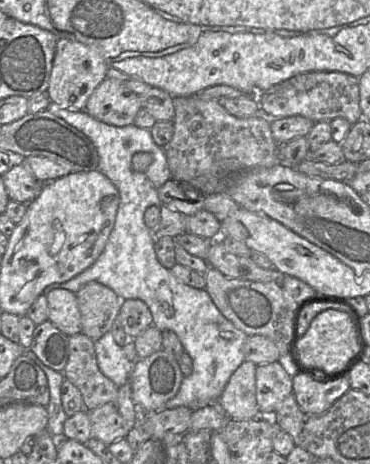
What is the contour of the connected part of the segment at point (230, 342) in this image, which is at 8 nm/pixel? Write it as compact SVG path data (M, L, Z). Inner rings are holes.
M52 101L47 110L89 137L99 155L97 170L115 185L120 202L114 227L97 260L72 279L47 286L43 293L47 295L51 290L60 288L76 294L86 283L97 281L112 289L121 299L142 300L152 314L152 325L160 331L173 331L193 363L192 373L183 377L178 392L164 408L187 407L196 410L213 404L222 394L230 376L245 361L243 345L248 336L222 315L206 289L196 289L182 283L156 257L155 237L144 223L144 213L150 206L163 205L158 189L171 179L165 148L154 142L150 130L134 124L110 125L92 117L85 110L63 108ZM138 152L149 152L153 156L152 163L144 172L134 171L131 167L132 157Z

